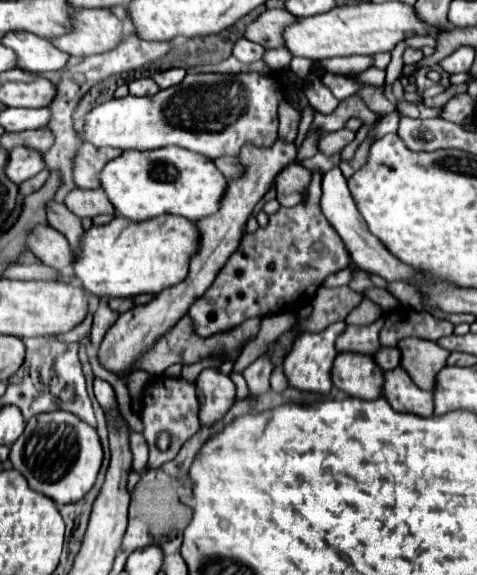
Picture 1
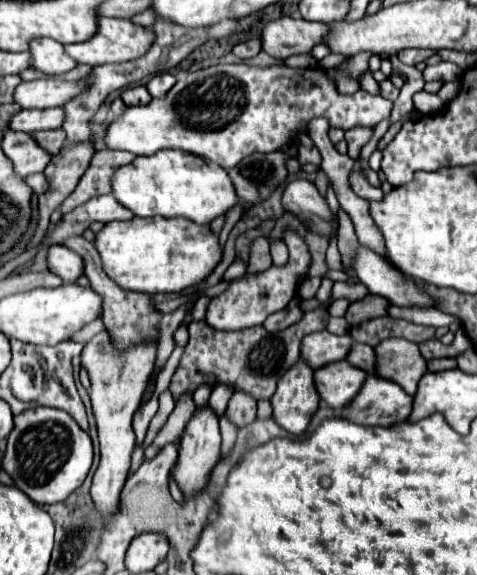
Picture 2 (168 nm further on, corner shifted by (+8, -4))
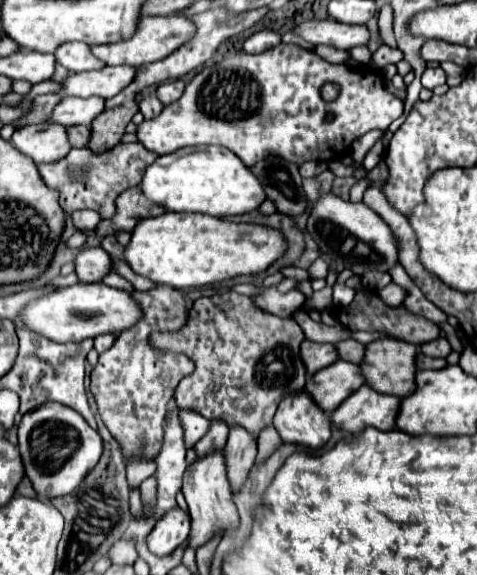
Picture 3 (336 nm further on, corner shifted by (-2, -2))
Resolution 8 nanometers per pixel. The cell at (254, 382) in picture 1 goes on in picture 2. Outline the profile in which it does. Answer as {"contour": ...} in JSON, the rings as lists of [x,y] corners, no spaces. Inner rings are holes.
{"contour":[[[234,393],[230,403],[228,403],[226,417],[228,417],[230,423],[236,425],[236,429],[244,429],[248,423],[252,423],[256,419],[254,399],[244,395],[244,393]]]}

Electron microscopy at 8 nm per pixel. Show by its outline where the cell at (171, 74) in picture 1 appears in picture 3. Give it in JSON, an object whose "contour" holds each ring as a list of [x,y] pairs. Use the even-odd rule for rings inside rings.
{"contour":[[[174,79],[174,81],[166,81],[166,83],[158,85],[156,95],[158,95],[158,99],[164,105],[168,105],[168,103],[178,101],[178,97],[182,95],[182,91],[184,91],[184,81],[182,79]]]}

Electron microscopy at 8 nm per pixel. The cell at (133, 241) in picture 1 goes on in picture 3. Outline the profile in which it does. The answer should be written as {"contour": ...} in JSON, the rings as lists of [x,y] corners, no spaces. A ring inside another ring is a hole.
{"contour":[[[164,213],[142,219],[132,229],[132,239],[124,249],[124,259],[134,273],[156,285],[188,289],[264,271],[270,263],[282,257],[284,251],[286,243],[282,233],[270,227],[232,223],[200,213]]]}

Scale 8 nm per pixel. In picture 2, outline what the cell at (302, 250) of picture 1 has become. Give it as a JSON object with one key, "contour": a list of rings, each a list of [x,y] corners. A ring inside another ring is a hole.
{"contour":[[[286,231],[284,235],[284,243],[288,245],[290,251],[290,261],[284,267],[270,267],[264,273],[256,273],[250,275],[250,279],[240,279],[240,281],[232,281],[230,287],[220,293],[218,297],[214,297],[208,305],[206,311],[206,321],[208,325],[212,325],[214,329],[246,329],[252,325],[262,325],[264,319],[276,311],[282,311],[288,301],[294,297],[296,293],[296,277],[300,273],[308,271],[310,265],[310,253],[308,253],[308,245],[304,243],[304,239],[300,235],[296,235],[294,231]]]}

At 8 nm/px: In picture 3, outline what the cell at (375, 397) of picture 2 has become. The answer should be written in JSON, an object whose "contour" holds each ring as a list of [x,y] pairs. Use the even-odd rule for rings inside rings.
{"contour":[[[362,385],[362,389],[354,391],[332,413],[332,421],[348,433],[360,433],[364,427],[392,431],[396,427],[400,403],[400,397],[378,393],[370,385]]]}

